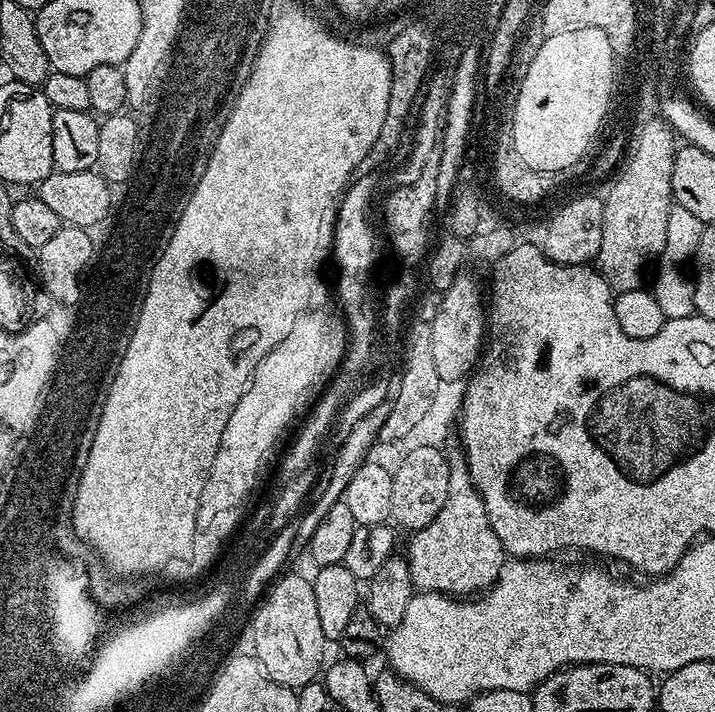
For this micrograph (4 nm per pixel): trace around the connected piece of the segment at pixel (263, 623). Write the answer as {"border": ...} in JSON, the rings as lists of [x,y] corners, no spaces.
{"border":[[[307,575],[283,576],[267,589],[266,595],[251,615],[251,651],[269,678],[282,686],[299,690],[321,675],[326,664],[326,641],[322,634],[322,625],[318,622],[311,579]]]}

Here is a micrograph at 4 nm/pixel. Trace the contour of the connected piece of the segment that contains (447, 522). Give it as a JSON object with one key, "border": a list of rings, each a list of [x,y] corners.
{"border":[[[463,455],[448,456],[450,466],[450,494],[446,506],[438,510],[438,518],[411,537],[412,545],[406,551],[413,585],[426,592],[443,592],[457,598],[468,598],[483,593],[496,583],[500,567],[506,559],[502,542],[490,526],[486,506],[468,473]]]}

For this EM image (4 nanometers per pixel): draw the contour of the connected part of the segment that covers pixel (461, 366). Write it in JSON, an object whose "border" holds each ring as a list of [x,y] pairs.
{"border":[[[461,274],[456,277],[450,287],[441,293],[439,297],[439,308],[435,312],[435,318],[430,323],[434,362],[441,383],[448,384],[448,382],[456,382],[460,379],[463,381],[479,363],[486,338],[487,321],[484,301],[482,302],[482,298],[477,290],[477,282],[472,277],[467,276],[467,274]]]}

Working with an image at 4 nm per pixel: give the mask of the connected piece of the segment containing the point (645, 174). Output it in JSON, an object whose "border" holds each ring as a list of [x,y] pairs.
{"border":[[[661,118],[648,122],[645,134],[648,144],[636,148],[628,173],[616,184],[616,188],[610,190],[612,199],[606,202],[605,217],[602,218],[598,268],[609,285],[620,292],[641,287],[645,283],[644,271],[651,264],[653,267],[664,255],[666,222],[674,206],[672,159],[676,156],[678,136],[671,125]]]}

